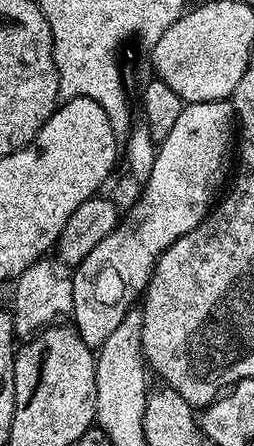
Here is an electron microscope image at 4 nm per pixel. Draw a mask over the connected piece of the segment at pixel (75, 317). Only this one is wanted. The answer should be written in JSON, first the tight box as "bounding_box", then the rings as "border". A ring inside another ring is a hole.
{"bounding_box":[70,100,235,348],"border":[[[229,100],[185,104],[174,129],[157,146],[154,169],[150,169],[150,177],[139,199],[131,204],[132,212],[109,235],[102,237],[102,241],[98,241],[98,245],[94,245],[94,249],[90,249],[90,253],[86,253],[86,257],[72,271],[74,305],[70,319],[88,347],[100,348],[102,341],[118,329],[122,317],[133,310],[135,303],[132,302],[135,299],[137,302],[147,289],[160,254],[170,249],[178,237],[186,237],[190,229],[197,227],[208,216],[230,175],[228,158],[234,155],[235,131],[235,111]]]}

